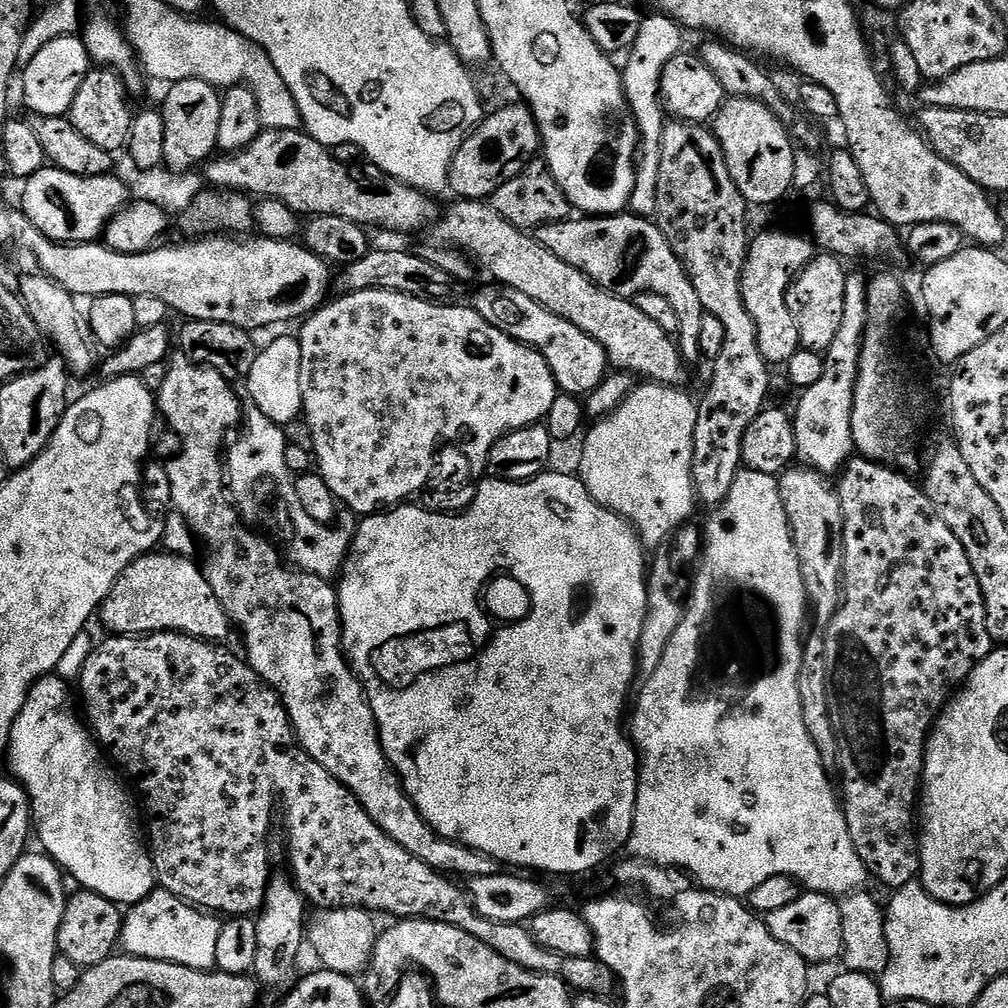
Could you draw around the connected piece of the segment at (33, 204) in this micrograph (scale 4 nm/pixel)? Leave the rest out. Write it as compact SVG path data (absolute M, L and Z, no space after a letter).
M46 166L38 170L30 179L23 181L24 197L18 201L19 207L33 226L46 238L56 244L90 244L99 241L104 235L104 227L118 214L125 204L129 203L128 188L118 178L119 175L95 176L94 178L78 178L74 174L66 174L66 170Z

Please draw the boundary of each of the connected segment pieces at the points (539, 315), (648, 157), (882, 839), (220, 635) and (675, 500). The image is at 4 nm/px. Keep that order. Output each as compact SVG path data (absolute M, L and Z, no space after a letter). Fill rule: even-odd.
M503 286L491 287L482 289L473 300L470 300L471 307L475 308L479 316L486 318L490 326L538 350L538 354L546 358L546 366L550 366L556 379L556 387L563 395L584 398L608 376L610 372L608 356L602 350L602 346L598 346L598 342L590 338L590 334L578 330L574 322L558 318L558 314L546 310L546 306L538 306L538 302L522 294L522 290Z
M659 14L645 15L640 21L636 47L632 56L631 76L625 79L624 93L628 95L628 105L632 117L640 131L640 146L638 149L638 163L636 166L636 181L632 191L631 211L637 216L655 217L658 206L658 174L660 173L660 159L662 158L662 138L666 113L660 99L660 79L662 70L670 58L677 56L685 47L681 25L668 16ZM681 32L681 33L680 33Z
M856 454L844 465L839 473L838 491L840 505L844 515L844 579L842 581L842 599L840 608L834 618L826 626L823 633L824 658L828 661L828 705L830 718L834 726L834 734L838 738L838 773L844 779L842 788L842 807L848 820L850 838L854 838L854 850L858 850L858 858L862 858L867 875L881 880L888 890L895 890L915 881L920 874L920 845L918 843L918 793L922 788L924 774L924 753L928 742L928 734L937 716L944 711L944 705L950 697L963 685L968 675L994 650L990 634L986 634L986 610L982 590L978 586L978 578L970 566L970 558L966 558L966 550L958 538L942 522L938 510L926 498L923 487L916 484L905 473L879 461L868 460Z
M153 550L138 557L122 574L118 574L118 582L110 590L110 594L100 605L98 620L109 629L109 633L118 636L149 636L151 632L181 632L187 636L198 636L201 640L224 642L230 629L230 621L226 610L218 602L214 590L210 590L210 582L206 582L204 573L195 559L178 556L167 550Z
M644 382L633 387L615 412L597 419L587 429L584 453L580 456L578 475L588 492L604 508L617 512L636 529L641 541L658 546L677 528L687 525L692 511L698 508L696 487L692 485L692 455L694 454L694 426L698 422L697 401L676 386Z

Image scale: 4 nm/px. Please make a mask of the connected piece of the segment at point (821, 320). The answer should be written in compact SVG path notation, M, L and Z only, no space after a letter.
M816 254L792 281L786 294L786 306L794 318L794 326L798 326L800 347L824 353L834 342L834 334L842 322L842 302L846 302L846 282L849 273L839 259L831 254Z

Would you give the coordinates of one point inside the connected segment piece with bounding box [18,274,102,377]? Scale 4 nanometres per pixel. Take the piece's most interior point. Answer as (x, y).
(57, 313)

